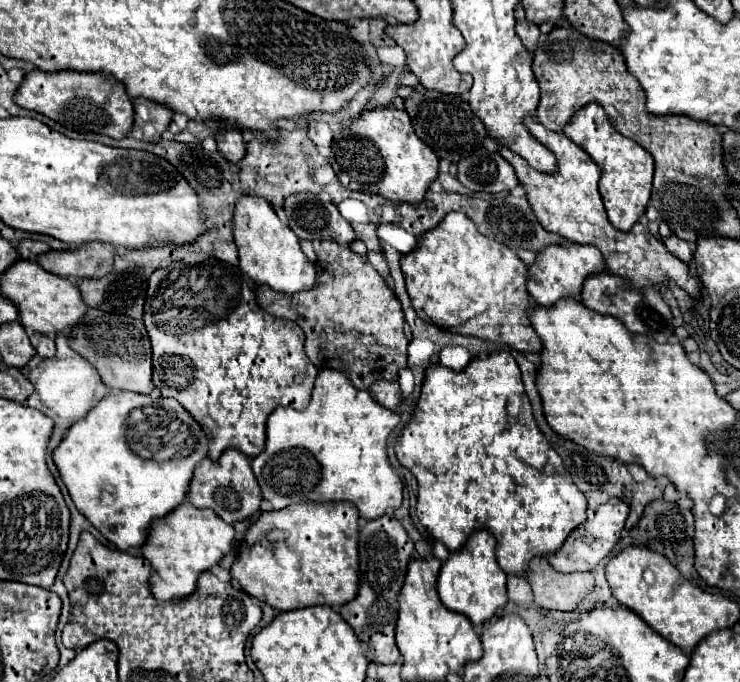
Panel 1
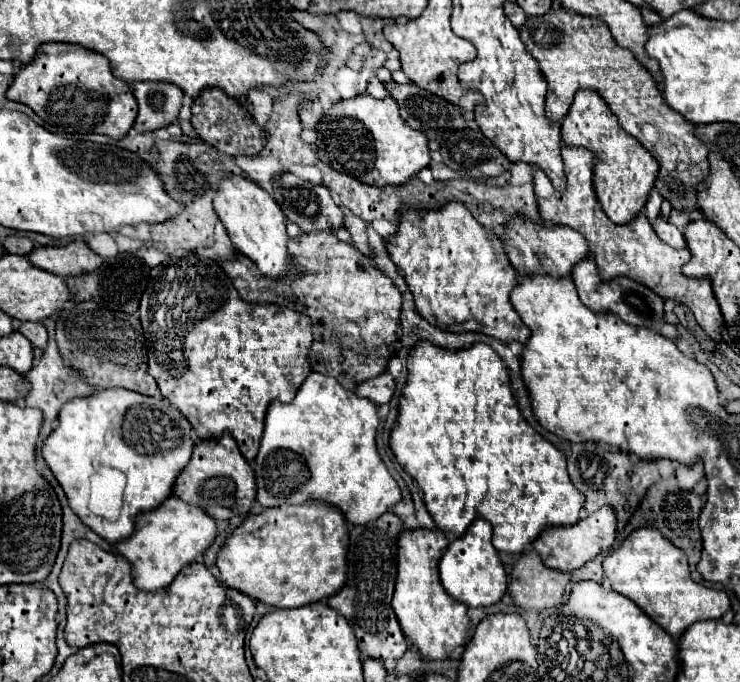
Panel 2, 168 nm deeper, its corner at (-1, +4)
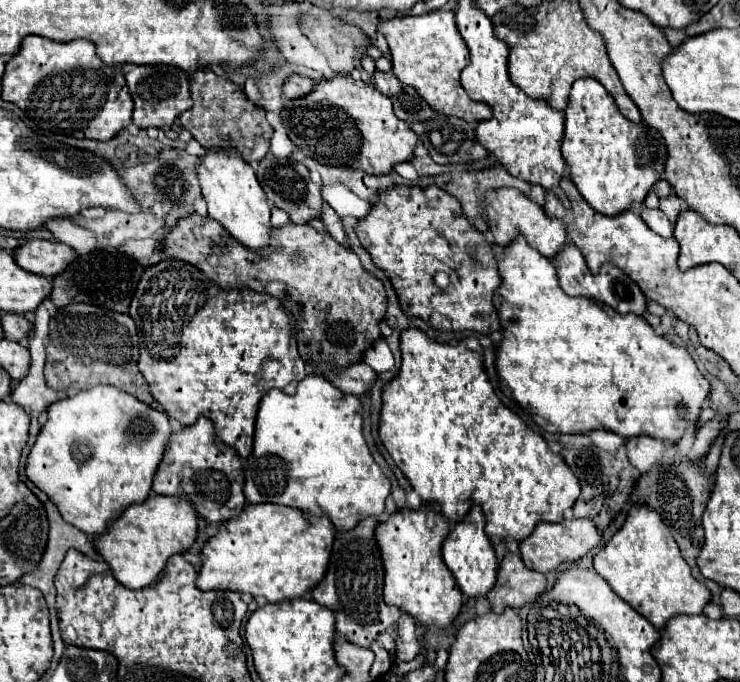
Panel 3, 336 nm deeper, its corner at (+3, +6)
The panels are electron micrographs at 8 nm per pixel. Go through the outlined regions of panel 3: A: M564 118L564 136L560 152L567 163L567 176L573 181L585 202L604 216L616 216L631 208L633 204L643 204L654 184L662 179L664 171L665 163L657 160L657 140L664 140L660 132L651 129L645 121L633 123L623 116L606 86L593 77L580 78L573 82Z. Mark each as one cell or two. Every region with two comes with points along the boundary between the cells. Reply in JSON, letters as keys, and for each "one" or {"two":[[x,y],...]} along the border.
{"A":"one"}

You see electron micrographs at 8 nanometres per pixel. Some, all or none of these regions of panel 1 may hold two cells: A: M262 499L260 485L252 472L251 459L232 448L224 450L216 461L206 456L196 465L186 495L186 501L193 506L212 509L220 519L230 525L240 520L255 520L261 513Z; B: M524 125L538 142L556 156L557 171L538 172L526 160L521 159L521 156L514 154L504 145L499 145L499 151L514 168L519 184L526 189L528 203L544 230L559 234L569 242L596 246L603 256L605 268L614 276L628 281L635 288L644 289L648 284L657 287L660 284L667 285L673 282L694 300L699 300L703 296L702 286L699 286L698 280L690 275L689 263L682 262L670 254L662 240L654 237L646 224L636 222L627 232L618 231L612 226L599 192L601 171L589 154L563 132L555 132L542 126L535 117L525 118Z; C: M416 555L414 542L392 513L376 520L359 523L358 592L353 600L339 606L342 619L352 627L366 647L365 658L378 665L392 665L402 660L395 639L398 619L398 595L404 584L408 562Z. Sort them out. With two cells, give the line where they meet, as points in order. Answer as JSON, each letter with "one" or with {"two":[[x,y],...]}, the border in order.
{"A":"one","B":"one","C":"one"}

